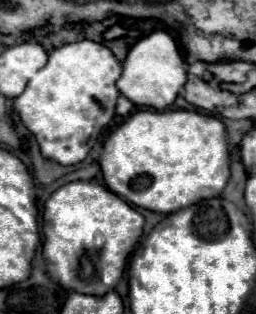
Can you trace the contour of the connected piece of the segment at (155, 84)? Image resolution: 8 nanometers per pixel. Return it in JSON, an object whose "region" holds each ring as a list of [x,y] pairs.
{"region":[[[157,30],[141,38],[129,50],[123,62],[123,72],[117,80],[117,90],[137,106],[151,106],[155,110],[163,110],[175,102],[185,82],[187,82],[187,64],[179,56],[173,38],[167,32]]]}

